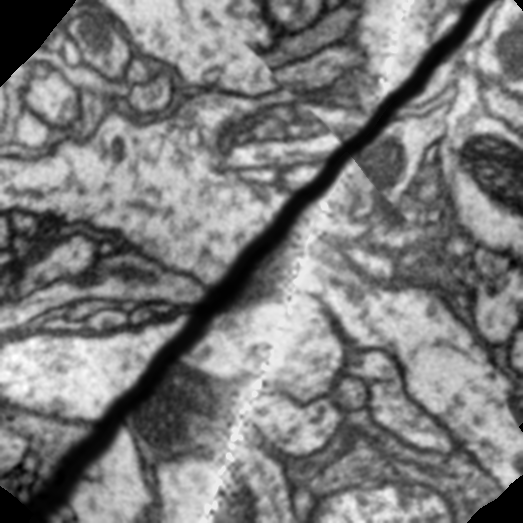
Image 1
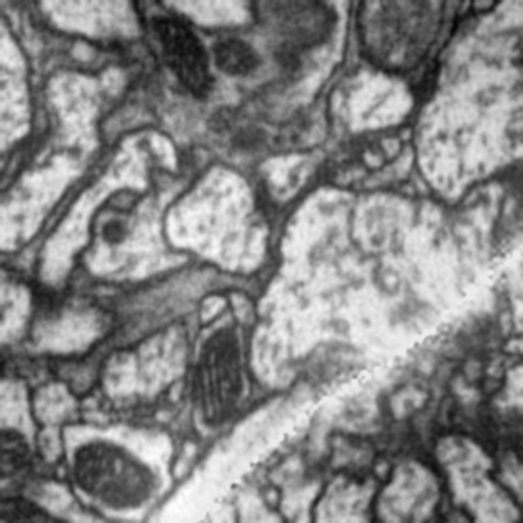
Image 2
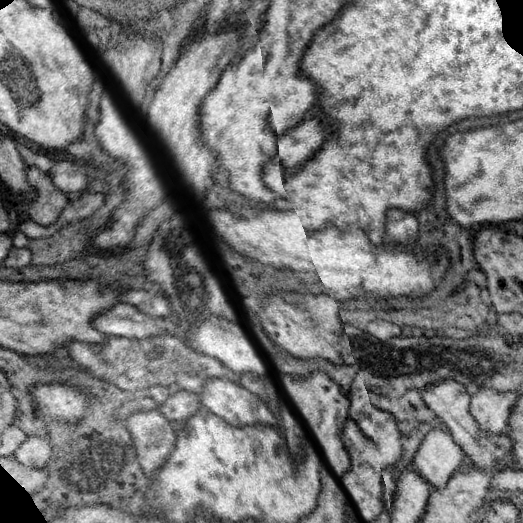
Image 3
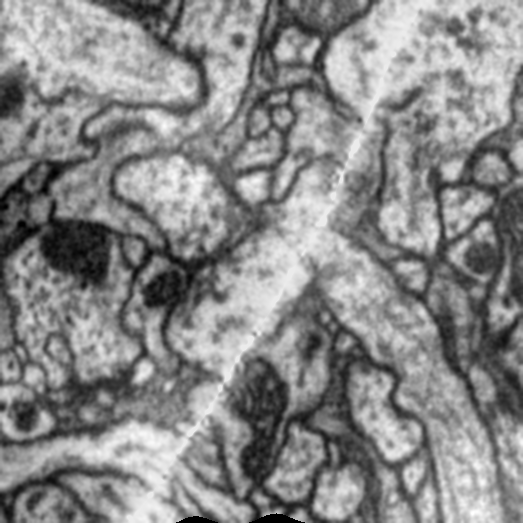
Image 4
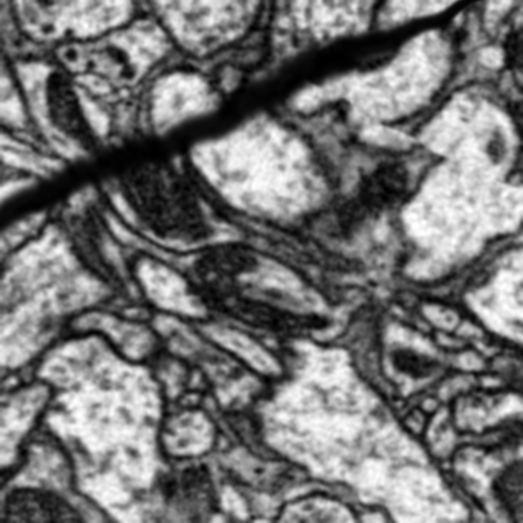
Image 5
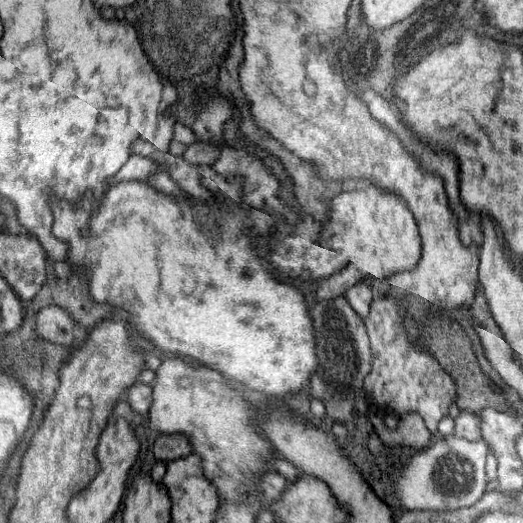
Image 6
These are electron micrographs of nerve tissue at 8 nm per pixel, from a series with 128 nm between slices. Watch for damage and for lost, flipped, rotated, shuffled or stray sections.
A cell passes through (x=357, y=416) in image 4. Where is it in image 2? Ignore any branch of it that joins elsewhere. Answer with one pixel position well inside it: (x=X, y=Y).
(x=472, y=469)

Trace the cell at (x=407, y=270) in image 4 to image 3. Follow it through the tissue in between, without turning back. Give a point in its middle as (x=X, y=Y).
(x=33, y=453)

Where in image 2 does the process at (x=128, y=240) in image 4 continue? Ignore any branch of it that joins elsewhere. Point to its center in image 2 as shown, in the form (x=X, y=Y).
(x=212, y=306)

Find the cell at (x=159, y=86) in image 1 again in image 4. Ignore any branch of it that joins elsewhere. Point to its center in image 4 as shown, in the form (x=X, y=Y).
(x=462, y=205)

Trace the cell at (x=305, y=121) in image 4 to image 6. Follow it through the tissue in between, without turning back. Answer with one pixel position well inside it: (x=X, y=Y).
(x=134, y=169)

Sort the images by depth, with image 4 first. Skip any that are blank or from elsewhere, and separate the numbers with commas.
4, 6, 2, 1, 5, 3

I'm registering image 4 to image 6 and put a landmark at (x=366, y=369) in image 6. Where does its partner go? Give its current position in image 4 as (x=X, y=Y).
(x=126, y=334)

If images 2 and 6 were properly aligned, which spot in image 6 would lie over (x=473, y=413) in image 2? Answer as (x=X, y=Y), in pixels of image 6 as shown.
(x=94, y=417)

